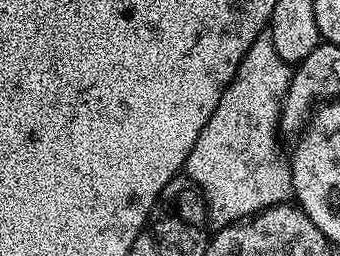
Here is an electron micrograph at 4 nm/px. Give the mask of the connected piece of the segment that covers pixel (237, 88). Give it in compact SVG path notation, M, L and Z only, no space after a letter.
M261 35L254 39L250 51L242 59L234 79L224 89L214 115L206 119L202 135L194 143L186 159L183 172L204 192L208 200L208 219L213 226L232 225L269 209L271 205L285 204L292 197L292 167L287 156L276 153L276 137L280 123L280 105L292 78L293 66L274 51L271 36Z

